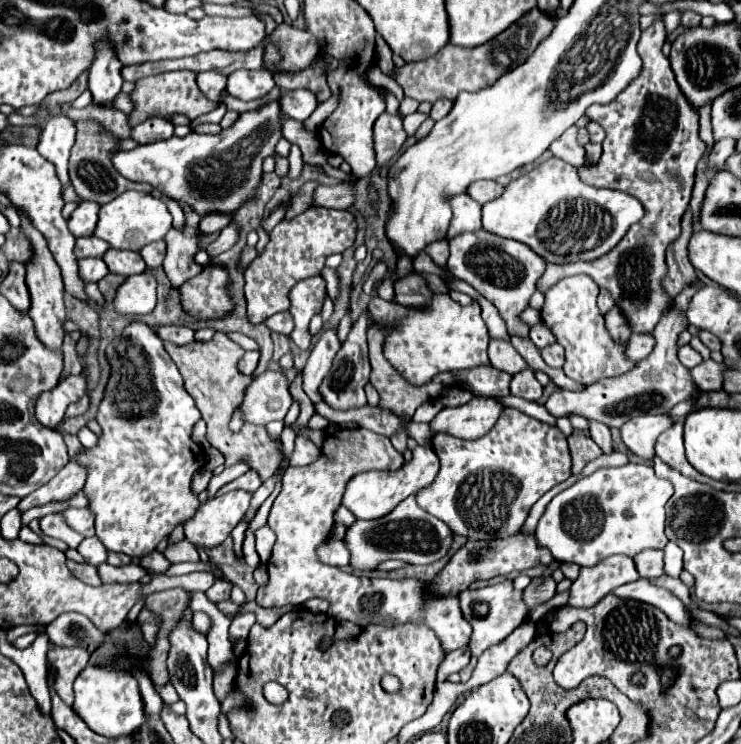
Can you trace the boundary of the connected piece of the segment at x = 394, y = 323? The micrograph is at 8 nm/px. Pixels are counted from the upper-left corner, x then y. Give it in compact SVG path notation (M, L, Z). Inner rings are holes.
M436 293L432 295L432 303L424 307L404 307L374 295L368 303L368 311L370 325L374 323L384 329L384 357L414 387L428 383L434 375L444 371L490 365L486 355L490 337L480 317L480 305L476 299L462 307L452 301L448 293Z

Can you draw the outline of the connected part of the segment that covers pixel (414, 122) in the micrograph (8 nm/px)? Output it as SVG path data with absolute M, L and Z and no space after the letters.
M416 111L416 113L412 113L412 115L406 115L404 117L404 129L406 129L406 133L408 135L414 135L414 131L420 127L420 123L422 121L426 121L428 119L428 115L426 113L420 113L420 111Z

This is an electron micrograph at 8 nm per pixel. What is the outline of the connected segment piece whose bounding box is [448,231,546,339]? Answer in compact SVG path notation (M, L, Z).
M488 231L464 233L456 239L450 239L448 269L454 277L470 283L482 297L492 301L500 317L506 321L508 333L512 337L516 335L528 339L530 325L526 325L520 315L524 309L530 307L530 297L536 291L536 281L546 271L546 261L538 253L534 253L528 245L520 241L496 237Z

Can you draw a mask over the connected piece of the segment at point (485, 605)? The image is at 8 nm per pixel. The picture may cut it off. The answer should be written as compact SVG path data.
M502 581L498 585L490 585L484 589L466 589L460 593L460 609L464 613L464 619L472 625L474 633L470 637L470 653L474 657L480 657L488 647L500 643L506 639L518 625L524 623L528 609L522 601L522 591L516 591L512 587L512 581Z

